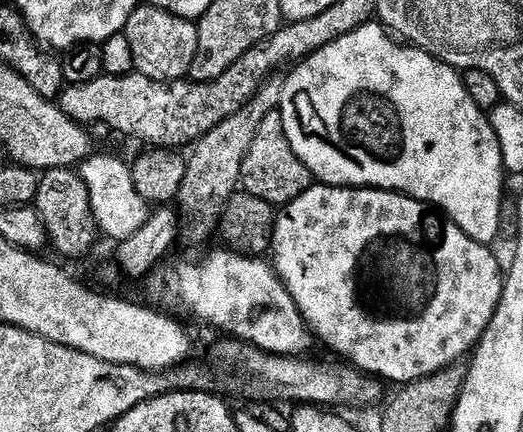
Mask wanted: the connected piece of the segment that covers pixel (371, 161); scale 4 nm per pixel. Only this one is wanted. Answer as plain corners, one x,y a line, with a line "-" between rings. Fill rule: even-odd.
372,20
367,25
357,28
356,31
350,32
348,35
342,36
340,39
333,40
332,43
326,44
320,50
316,50
313,54
303,59
295,68
296,71
289,76
288,79
283,79
280,88
280,104
278,107
278,113
282,124
284,125
284,135
287,136
288,142
294,148
296,155
306,164
306,168
313,176
315,176
321,183
329,186
351,186
353,188
375,188
378,190
391,190
397,194
407,194
409,198
416,198
419,202
427,202
429,206
435,208
437,211
443,212
450,219
452,223
458,227
462,232
466,232
476,242
482,242
485,244
495,243
500,237
500,204
505,201
506,194
504,194
504,178
506,179
506,171
504,168
504,161
502,160
502,152
500,151
500,145
498,140
494,136
494,128
490,121
489,115
478,108
478,104
474,104
474,100
470,100
470,96
466,92
464,87
464,79
453,67
449,66
444,60
436,57
433,54
428,54
426,51
421,50
419,47
411,44
401,44
399,46
397,39
393,37
391,33
379,21

